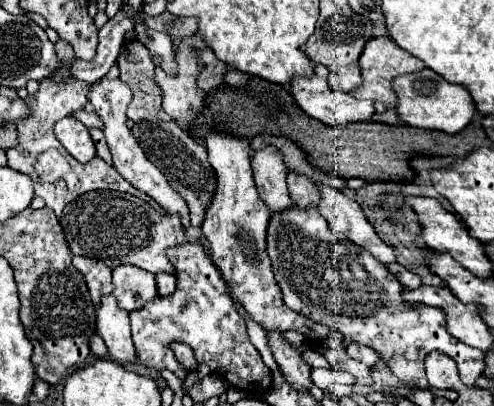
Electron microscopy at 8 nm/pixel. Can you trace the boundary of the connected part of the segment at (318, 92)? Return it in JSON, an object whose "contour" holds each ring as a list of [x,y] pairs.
{"contour":[[[314,65],[314,75],[310,79],[292,79],[292,95],[296,97],[296,103],[314,119],[326,121],[328,125],[348,125],[354,121],[370,121],[374,115],[374,103],[372,101],[360,101],[352,93],[342,93],[330,87],[330,69],[326,65]]]}

